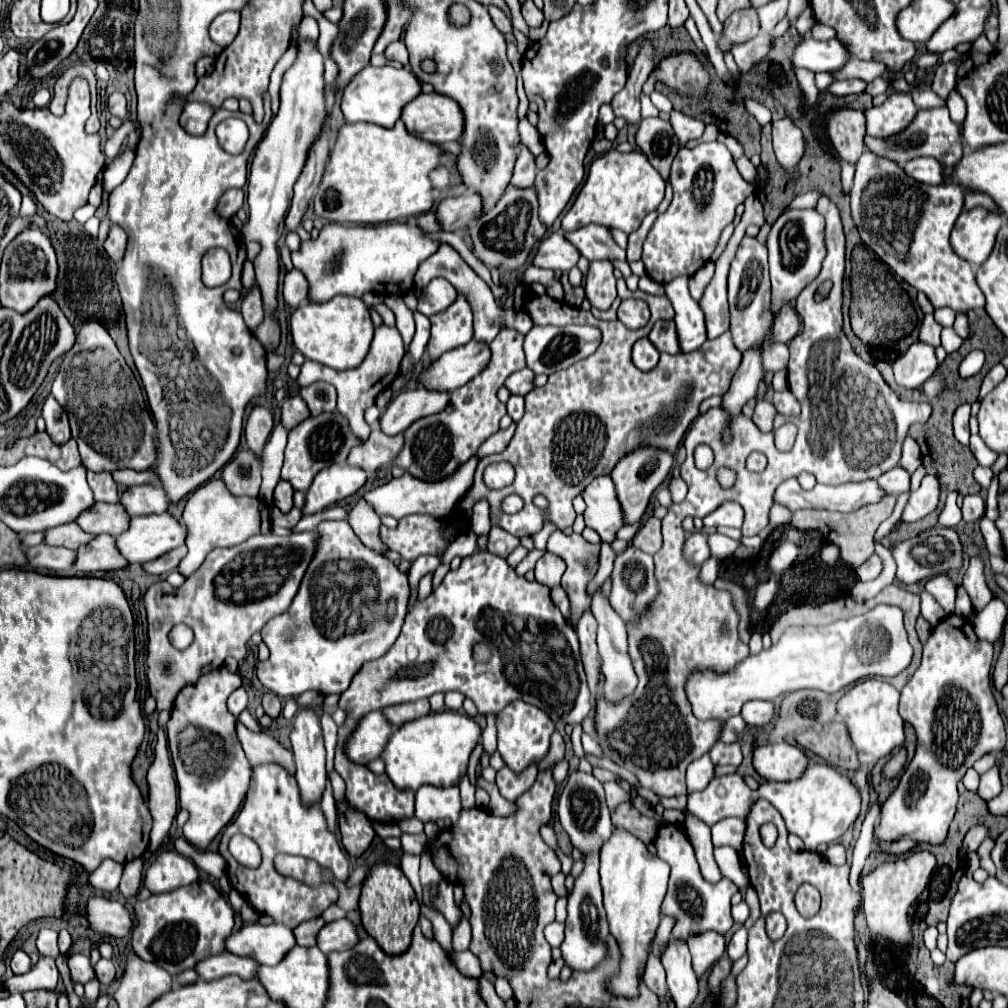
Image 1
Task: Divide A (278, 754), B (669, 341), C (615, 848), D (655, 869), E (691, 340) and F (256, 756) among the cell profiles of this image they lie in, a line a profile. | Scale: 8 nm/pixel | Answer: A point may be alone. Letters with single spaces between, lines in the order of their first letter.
A F
B
C D
E

